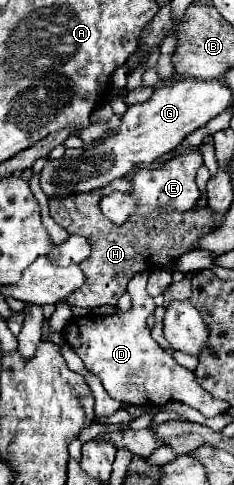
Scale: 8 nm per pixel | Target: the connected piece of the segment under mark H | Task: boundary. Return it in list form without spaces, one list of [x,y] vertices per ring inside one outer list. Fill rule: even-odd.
[[[114,179],[108,187],[82,193],[82,195],[72,195],[64,199],[52,199],[50,203],[50,215],[52,219],[64,227],[68,233],[82,235],[90,241],[92,245],[92,255],[80,263],[82,273],[86,275],[84,285],[76,289],[74,293],[68,295],[68,303],[76,307],[102,307],[102,305],[112,305],[116,307],[118,299],[126,293],[128,281],[140,273],[152,273],[158,269],[166,269],[178,261],[180,255],[198,249],[198,239],[208,235],[216,227],[216,215],[212,213],[210,207],[194,207],[188,213],[164,213],[164,217],[138,217],[134,219],[134,225],[114,225],[110,219],[106,219],[98,207],[100,199],[112,191],[124,191],[132,189],[130,179]]]

